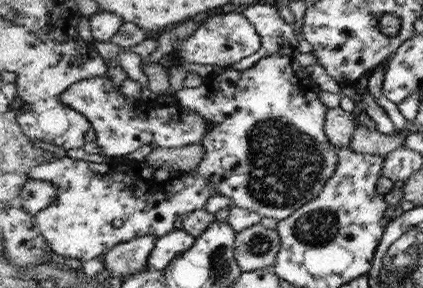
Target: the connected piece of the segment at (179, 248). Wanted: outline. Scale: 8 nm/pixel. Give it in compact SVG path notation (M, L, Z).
M184 229L159 237L154 252L149 258L149 264L154 270L166 272L178 257L193 248L197 243L197 237Z

